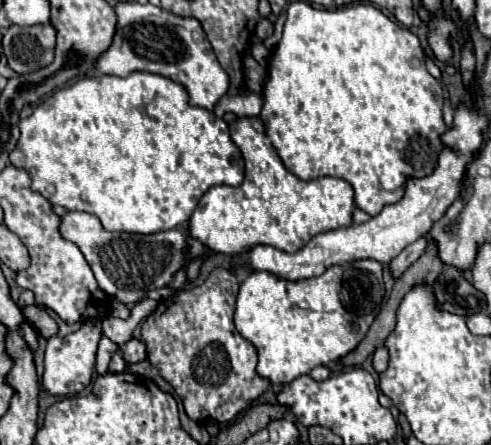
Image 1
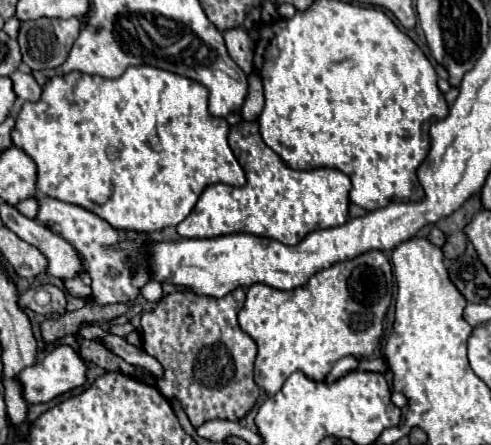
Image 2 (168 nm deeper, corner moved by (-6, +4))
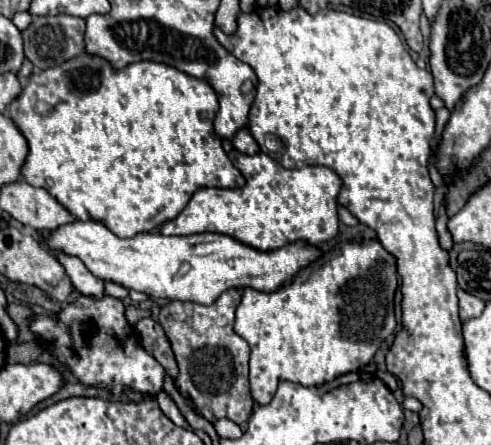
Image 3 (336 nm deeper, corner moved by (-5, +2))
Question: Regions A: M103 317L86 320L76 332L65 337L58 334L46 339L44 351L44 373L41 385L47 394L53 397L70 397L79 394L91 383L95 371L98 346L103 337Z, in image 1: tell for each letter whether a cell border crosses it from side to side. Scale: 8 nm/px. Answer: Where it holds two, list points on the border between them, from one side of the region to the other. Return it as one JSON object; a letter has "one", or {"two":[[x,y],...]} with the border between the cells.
{"A":"one"}

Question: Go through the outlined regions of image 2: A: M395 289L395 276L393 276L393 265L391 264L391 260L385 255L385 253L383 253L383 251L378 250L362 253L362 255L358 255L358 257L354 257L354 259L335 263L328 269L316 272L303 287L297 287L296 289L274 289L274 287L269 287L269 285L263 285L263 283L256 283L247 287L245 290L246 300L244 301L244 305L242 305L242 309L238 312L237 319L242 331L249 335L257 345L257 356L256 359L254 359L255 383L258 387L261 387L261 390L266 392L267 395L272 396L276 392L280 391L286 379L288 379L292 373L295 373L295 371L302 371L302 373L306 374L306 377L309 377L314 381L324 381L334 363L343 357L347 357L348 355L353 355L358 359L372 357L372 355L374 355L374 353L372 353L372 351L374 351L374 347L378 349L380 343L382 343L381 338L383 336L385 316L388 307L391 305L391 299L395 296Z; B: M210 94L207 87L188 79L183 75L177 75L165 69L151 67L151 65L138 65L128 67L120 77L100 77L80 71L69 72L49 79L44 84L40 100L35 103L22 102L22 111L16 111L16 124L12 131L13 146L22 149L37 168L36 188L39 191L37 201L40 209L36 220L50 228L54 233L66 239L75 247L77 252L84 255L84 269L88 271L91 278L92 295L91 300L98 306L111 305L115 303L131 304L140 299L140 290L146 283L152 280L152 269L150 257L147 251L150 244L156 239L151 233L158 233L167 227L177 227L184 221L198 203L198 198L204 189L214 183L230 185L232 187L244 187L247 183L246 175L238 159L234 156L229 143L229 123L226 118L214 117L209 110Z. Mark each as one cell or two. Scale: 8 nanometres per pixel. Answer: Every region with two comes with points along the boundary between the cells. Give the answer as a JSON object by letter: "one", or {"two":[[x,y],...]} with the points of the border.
{"A":"one","B":{"two":[[39,195],[50,196],[82,206],[116,228],[136,230],[150,234]]}}

